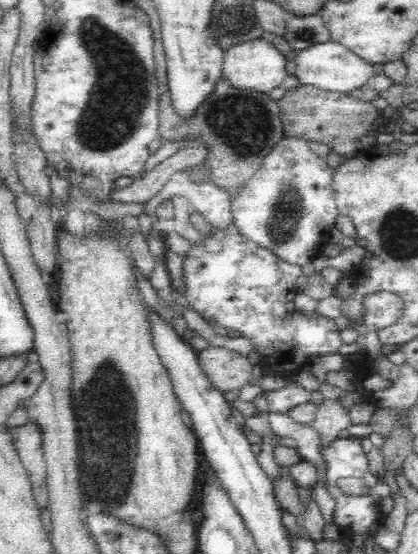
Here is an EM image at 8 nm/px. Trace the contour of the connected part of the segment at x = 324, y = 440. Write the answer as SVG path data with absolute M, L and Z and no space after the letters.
M317 398L318 410L316 417L310 422L319 434L319 451L327 450L339 436L341 430L350 426L348 411L343 408L338 399Z

